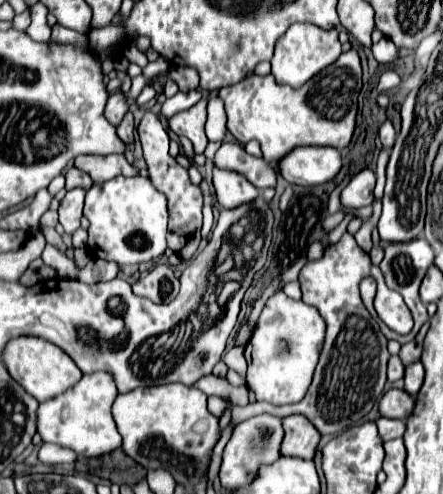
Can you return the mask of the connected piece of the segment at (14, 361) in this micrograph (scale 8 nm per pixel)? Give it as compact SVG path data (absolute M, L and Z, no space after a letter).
M14 337L6 343L2 351L2 361L10 373L10 377L20 383L36 401L46 401L50 397L56 397L58 393L66 391L68 385L74 385L78 377L82 377L82 371L74 365L74 361L54 343L40 339L40 337Z

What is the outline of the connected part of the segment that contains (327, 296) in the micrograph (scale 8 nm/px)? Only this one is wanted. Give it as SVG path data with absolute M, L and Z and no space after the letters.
M344 233L336 245L328 247L322 259L310 261L302 267L300 271L300 283L304 291L302 299L306 305L316 307L326 323L324 344L314 371L312 385L306 397L294 405L274 407L270 403L258 403L258 401L246 407L234 405L230 417L232 427L246 421L250 415L270 413L276 417L288 417L300 413L320 431L320 435L326 433L336 435L360 423L370 413L378 397L382 397L386 383L386 363L390 359L390 353L386 349L388 339L372 321L370 313L366 311L360 299L358 285L366 275L382 279L380 269L370 263L368 253L358 247L358 243L350 233Z

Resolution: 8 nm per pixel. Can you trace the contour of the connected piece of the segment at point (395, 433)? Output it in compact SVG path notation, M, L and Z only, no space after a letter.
M378 417L374 423L376 423L376 427L378 427L378 433L380 433L382 441L390 441L390 439L402 437L402 435L404 435L404 431L406 431L404 421L400 421L400 419L386 419L386 417Z

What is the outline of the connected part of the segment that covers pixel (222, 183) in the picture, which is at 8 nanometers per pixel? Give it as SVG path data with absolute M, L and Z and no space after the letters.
M214 167L214 187L218 203L224 209L234 209L246 201L254 201L254 197L260 195L258 189L240 173L216 167Z

